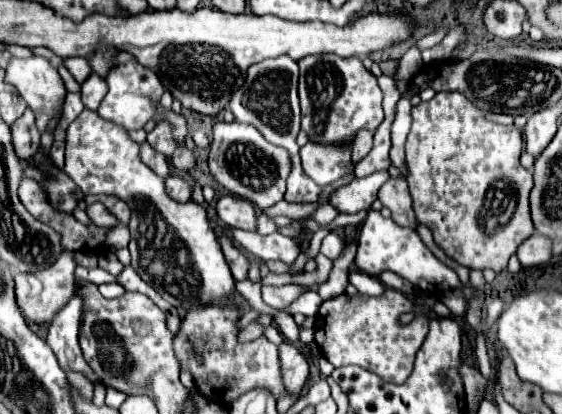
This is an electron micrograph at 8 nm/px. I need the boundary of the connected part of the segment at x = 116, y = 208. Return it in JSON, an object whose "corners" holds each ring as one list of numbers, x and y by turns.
{"corners":[[87,195,87,197,85,197,85,203,93,203,93,201,103,201,105,207,107,207,113,215,117,215,117,221,119,221,119,223,123,223,123,225,129,223,131,209,129,209,129,205,127,205,125,201,121,201,121,199,117,199,117,197,109,197,109,195]]}

